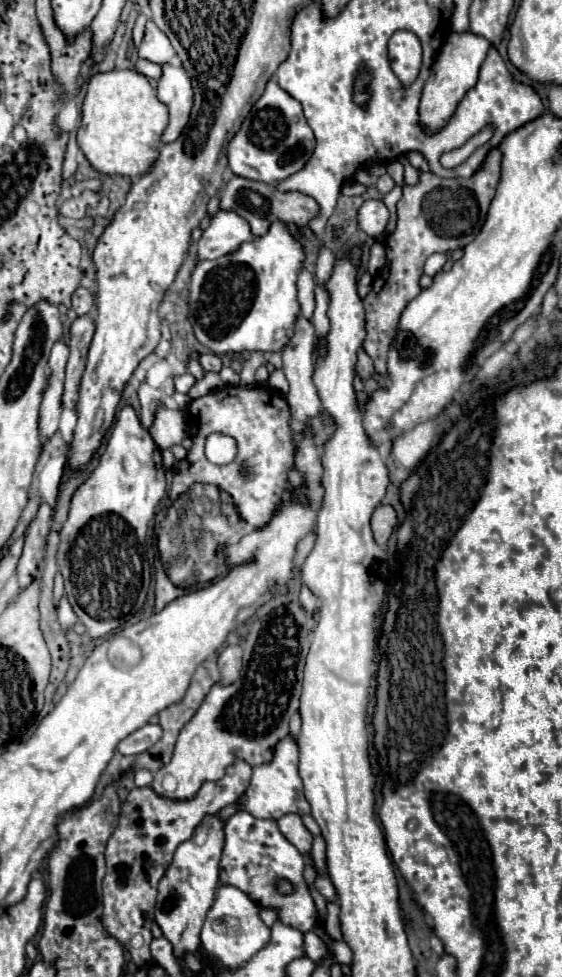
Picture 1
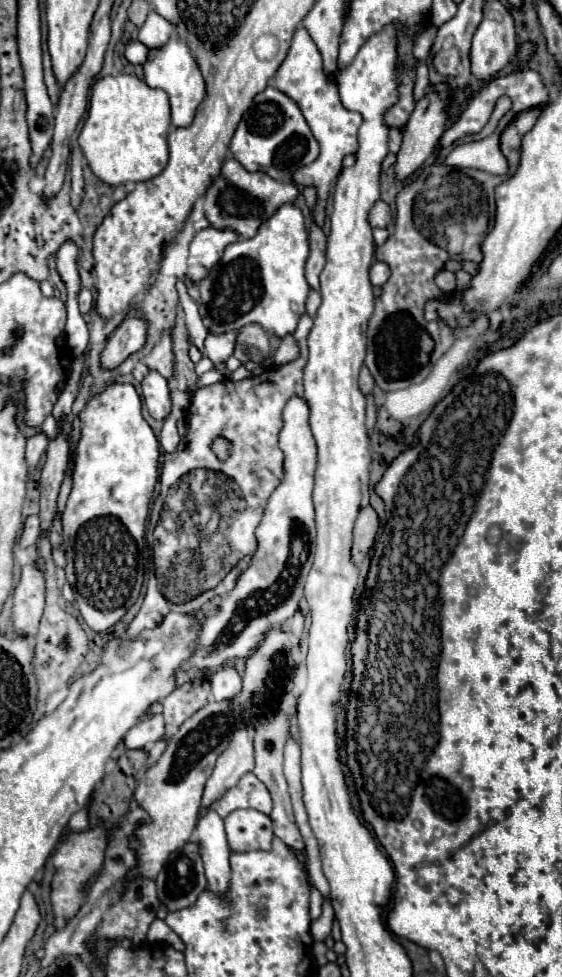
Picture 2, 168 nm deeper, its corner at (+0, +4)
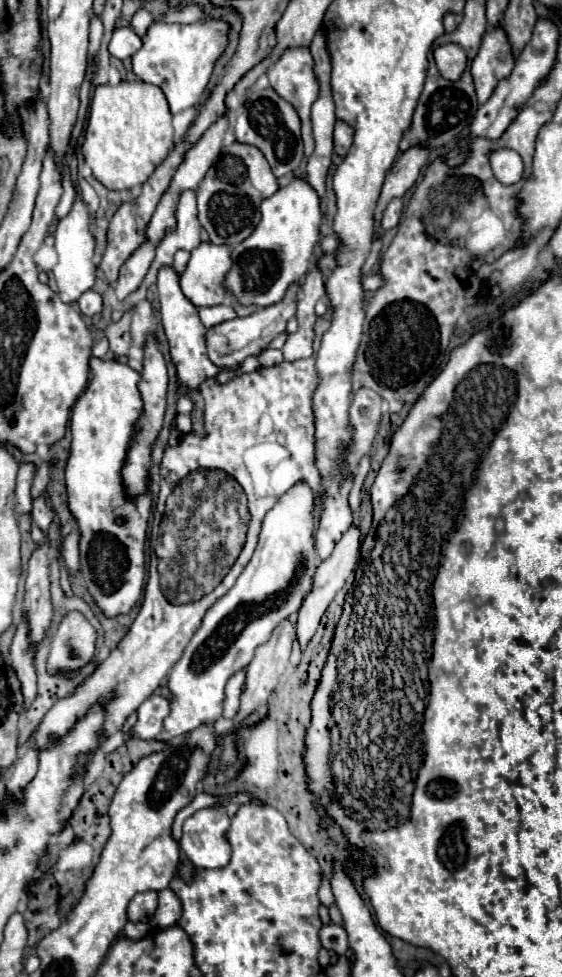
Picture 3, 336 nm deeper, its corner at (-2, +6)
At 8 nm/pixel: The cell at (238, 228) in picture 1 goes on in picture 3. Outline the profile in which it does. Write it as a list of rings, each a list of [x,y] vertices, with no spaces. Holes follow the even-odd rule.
[[[212,242],[200,244],[196,250],[192,250],[188,268],[180,278],[184,296],[194,306],[224,304],[224,280],[230,268],[232,258],[228,246],[216,246]]]

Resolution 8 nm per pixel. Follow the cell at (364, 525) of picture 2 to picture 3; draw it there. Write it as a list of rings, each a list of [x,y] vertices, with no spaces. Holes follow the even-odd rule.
[[[352,526],[352,528],[342,536],[342,540],[336,544],[336,548],[334,548],[334,552],[330,554],[330,558],[322,560],[322,562],[318,564],[316,574],[314,574],[312,590],[306,594],[306,598],[304,598],[304,602],[302,602],[300,610],[298,610],[298,620],[296,620],[296,640],[298,640],[302,652],[306,650],[308,642],[312,640],[312,636],[314,636],[314,632],[316,632],[316,628],[318,628],[318,624],[320,624],[320,618],[322,618],[322,614],[326,612],[328,604],[334,600],[336,592],[346,584],[348,576],[354,574],[356,564],[358,564],[358,558],[360,558],[360,532],[358,532],[356,526]]]

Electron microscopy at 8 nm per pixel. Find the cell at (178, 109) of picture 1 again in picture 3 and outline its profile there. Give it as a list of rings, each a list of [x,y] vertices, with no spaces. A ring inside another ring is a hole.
[[[204,18],[194,24],[168,24],[164,20],[156,20],[142,36],[142,48],[132,54],[132,72],[136,74],[138,80],[156,84],[164,92],[172,114],[194,108],[194,106],[198,106],[198,102],[206,90],[206,84],[212,76],[212,68],[214,68],[216,60],[222,56],[222,50],[228,46],[228,30],[230,30],[228,22],[218,20],[218,18]]]

